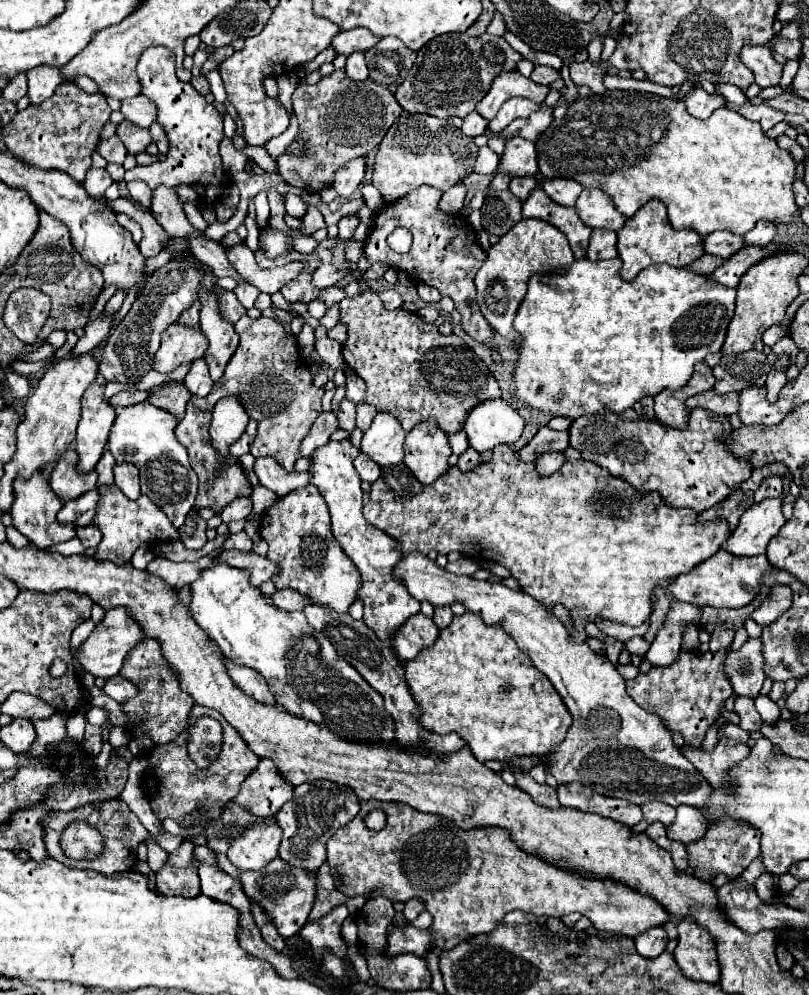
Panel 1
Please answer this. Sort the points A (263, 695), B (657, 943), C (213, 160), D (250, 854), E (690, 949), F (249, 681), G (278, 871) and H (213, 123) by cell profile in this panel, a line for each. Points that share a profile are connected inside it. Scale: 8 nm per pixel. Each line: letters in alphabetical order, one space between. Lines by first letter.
A F
B
C H
D
E
G

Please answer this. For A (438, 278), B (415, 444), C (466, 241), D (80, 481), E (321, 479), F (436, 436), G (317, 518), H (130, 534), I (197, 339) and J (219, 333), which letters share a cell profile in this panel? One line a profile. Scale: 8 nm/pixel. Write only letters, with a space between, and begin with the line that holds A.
A C
B F
D
E
G
H
I
J

